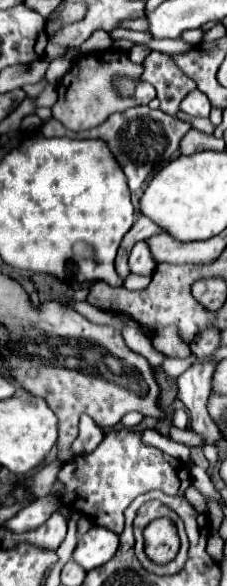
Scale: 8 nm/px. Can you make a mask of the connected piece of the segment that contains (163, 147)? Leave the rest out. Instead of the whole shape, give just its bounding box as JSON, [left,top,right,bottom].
[41,107,191,191]

